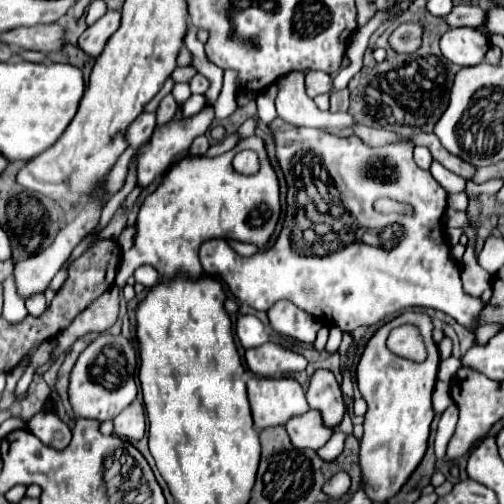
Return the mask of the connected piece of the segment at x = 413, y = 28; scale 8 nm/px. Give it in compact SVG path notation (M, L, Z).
M404 23L390 35L390 45L398 53L410 53L410 51L418 49L420 35L422 35L422 29L416 23Z

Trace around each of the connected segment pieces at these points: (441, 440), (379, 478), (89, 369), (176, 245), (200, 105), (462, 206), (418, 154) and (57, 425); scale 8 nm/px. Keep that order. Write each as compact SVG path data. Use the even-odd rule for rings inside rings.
M450 405L444 413L442 413L442 419L438 423L438 433L436 433L436 457L438 459L444 459L446 457L446 445L456 429L456 423L458 423L458 407L456 405Z
M402 313L384 327L380 327L374 337L368 341L360 363L358 363L358 389L368 403L368 411L364 417L364 437L360 439L360 471L362 471L362 487L370 501L386 503L390 497L396 497L410 475L420 465L430 435L430 423L434 419L432 409L432 389L438 373L438 347L432 339L430 317L424 313ZM398 325L416 325L428 347L428 357L422 363L402 359L388 351L386 337Z
M100 335L78 357L70 377L70 405L76 417L108 421L126 409L138 395L136 387L136 351L122 335Z
M250 135L242 139L232 151L222 153L218 157L200 157L200 155L186 155L180 161L172 163L172 167L162 177L160 185L154 193L150 193L136 219L136 233L134 233L134 245L122 255L122 261L118 265L116 273L116 285L124 287L128 277L140 267L140 265L152 265L162 277L172 277L174 273L190 273L192 277L204 273L201 266L198 251L202 241L206 239L230 239L230 241L242 241L252 243L258 249L264 249L268 241L272 239L278 219L280 219L282 207L280 207L280 181L276 175L276 169L272 167L264 139L260 135ZM244 149L254 149L260 155L260 171L256 175L240 175L232 167L232 157Z
M192 95L192 97L182 105L184 117L192 117L192 115L196 115L196 113L202 111L206 105L208 105L206 95Z
M452 193L452 195L448 195L448 207L456 209L456 211L466 211L466 207L468 207L466 193Z
M414 147L414 161L420 169L428 169L432 163L432 155L426 147Z
M38 413L28 421L28 431L32 431L44 445L52 447L52 449L64 449L70 439L70 427L56 417L54 413Z

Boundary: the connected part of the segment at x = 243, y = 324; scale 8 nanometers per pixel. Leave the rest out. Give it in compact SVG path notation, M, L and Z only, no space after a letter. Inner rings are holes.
M240 315L236 321L236 335L240 343L250 349L250 347L260 347L268 341L268 333L264 325L260 323L258 317L254 315Z

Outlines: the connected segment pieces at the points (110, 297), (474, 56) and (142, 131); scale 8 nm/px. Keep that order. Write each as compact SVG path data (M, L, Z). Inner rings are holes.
M118 287L108 289L102 297L98 297L86 311L82 311L70 327L66 327L56 339L58 347L54 349L54 357L64 353L80 335L90 331L106 331L116 323L118 317Z
M472 27L448 29L440 39L440 49L448 61L460 67L478 65L488 49L488 37Z
M142 113L142 115L128 127L126 139L128 139L130 147L132 147L134 151L138 151L138 149L150 139L150 135L154 133L154 127L156 127L156 113Z

